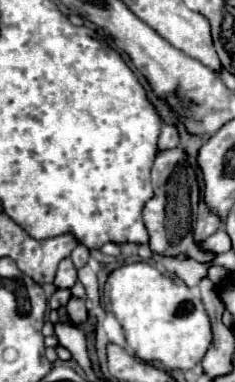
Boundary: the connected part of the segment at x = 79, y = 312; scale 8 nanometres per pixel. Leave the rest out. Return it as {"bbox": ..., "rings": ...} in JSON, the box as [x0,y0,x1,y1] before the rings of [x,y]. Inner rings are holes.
{"bbox":[67,297,87,323],"rings":[[[71,297],[71,301],[67,303],[67,313],[71,317],[73,323],[83,323],[87,321],[87,307],[85,307],[85,299],[77,299]]]}

